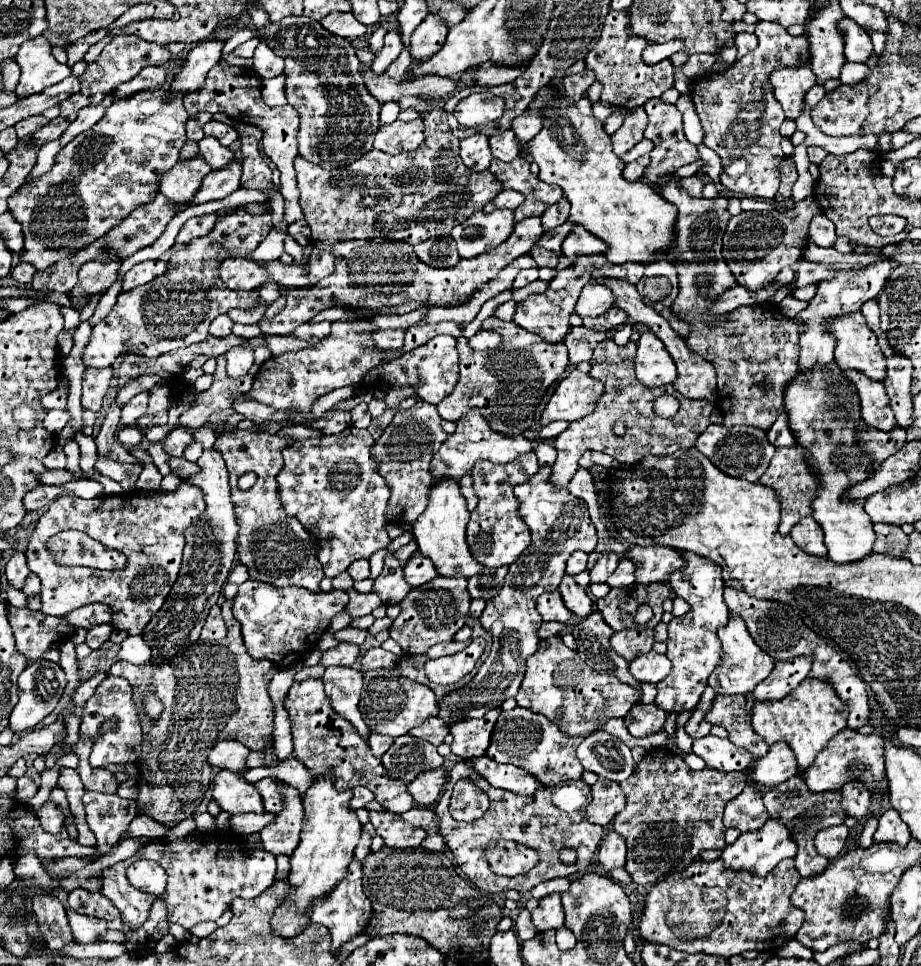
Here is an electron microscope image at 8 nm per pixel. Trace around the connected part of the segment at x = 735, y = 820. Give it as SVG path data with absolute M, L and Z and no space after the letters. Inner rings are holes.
M747 786L739 796L735 796L725 806L723 824L739 828L741 832L755 832L769 820L769 814L763 806L761 792L753 786Z

